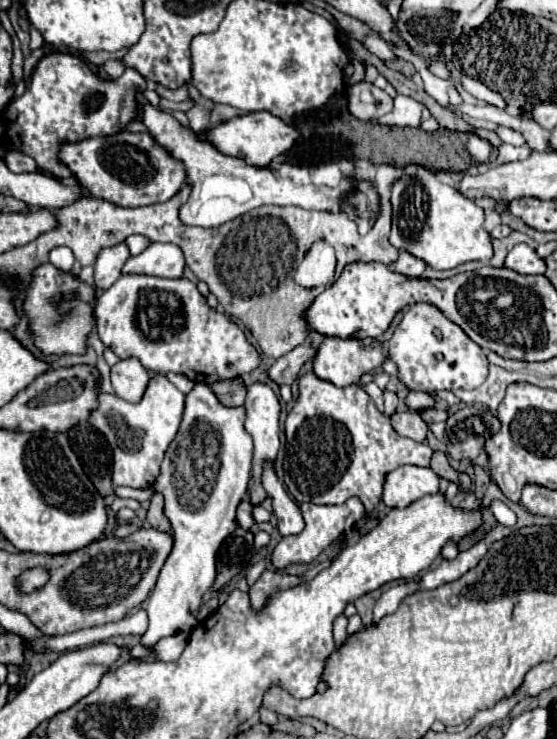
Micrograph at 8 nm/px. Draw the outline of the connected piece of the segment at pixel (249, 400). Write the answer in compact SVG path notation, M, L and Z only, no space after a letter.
M254 382L252 386L248 386L246 390L246 432L252 436L254 440L254 462L252 462L252 476L254 476L254 490L252 490L252 504L260 504L266 498L266 492L260 484L260 474L262 474L262 460L270 458L274 460L280 448L278 436L280 436L280 402L278 396L274 394L274 390L266 384L266 382Z

